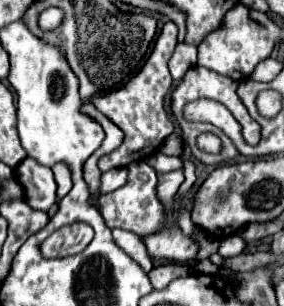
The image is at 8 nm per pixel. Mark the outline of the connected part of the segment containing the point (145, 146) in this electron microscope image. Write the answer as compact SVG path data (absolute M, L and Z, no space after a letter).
M169 20L163 26L163 30L155 42L155 50L151 52L151 56L145 62L145 66L141 68L141 72L135 78L131 78L123 88L115 90L111 94L105 94L105 96L95 96L91 100L97 110L101 110L111 122L115 122L125 132L123 144L117 150L113 150L111 154L103 156L103 164L99 164L101 172L109 172L113 168L127 166L139 158L151 156L153 152L159 150L163 140L173 132L175 126L173 126L169 112L165 110L165 96L171 92L171 86L173 86L167 62L169 62L175 46L177 46L177 26Z

